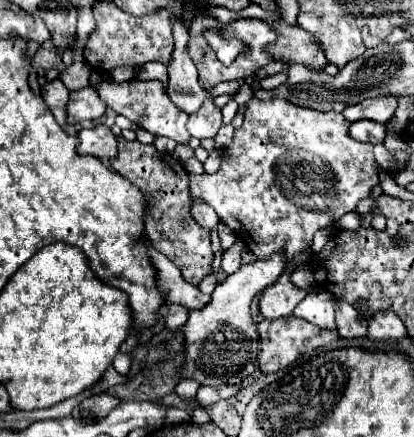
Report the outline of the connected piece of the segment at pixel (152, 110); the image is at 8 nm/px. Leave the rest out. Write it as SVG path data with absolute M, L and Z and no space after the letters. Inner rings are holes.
M135 80L135 82L123 82L123 84L103 82L101 86L97 86L97 92L109 108L113 108L117 114L129 118L137 126L149 130L153 136L167 136L167 138L173 138L175 142L189 142L191 136L189 136L189 130L185 128L185 122L189 116L183 110L179 110L177 106L173 106L169 96L165 94L163 82L159 82L159 80L149 80L149 82Z

